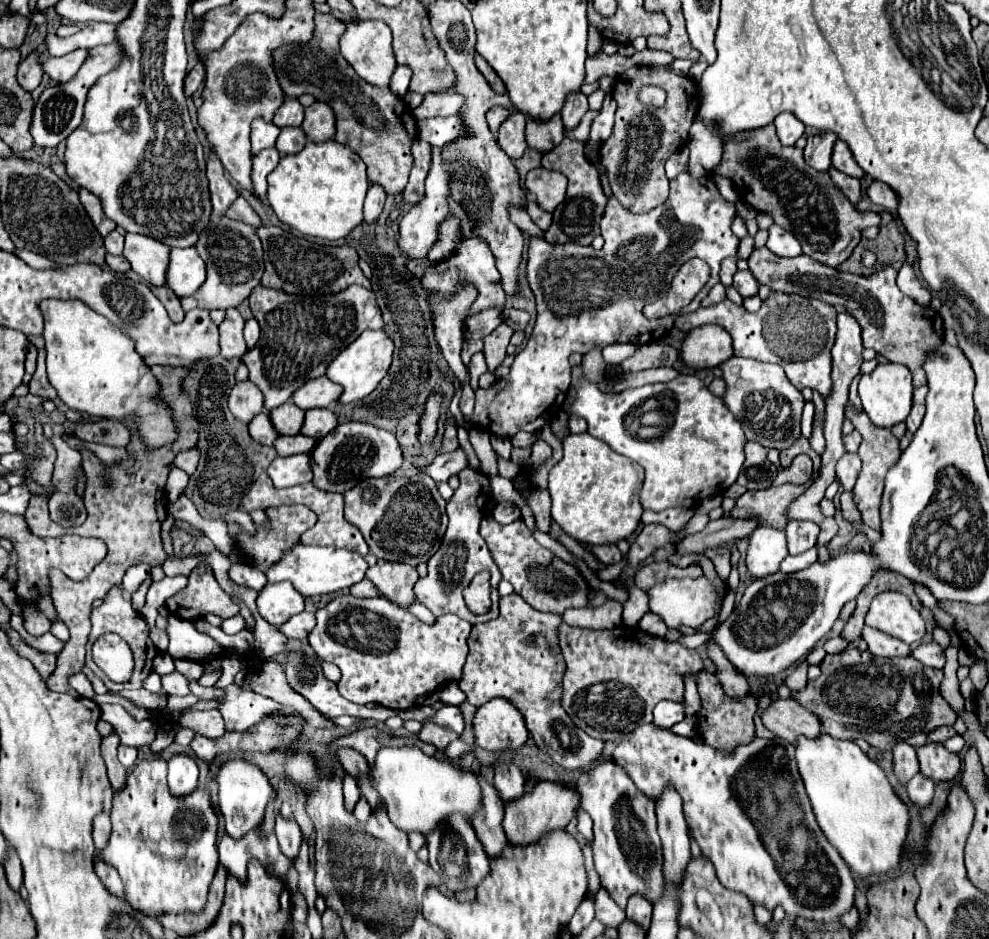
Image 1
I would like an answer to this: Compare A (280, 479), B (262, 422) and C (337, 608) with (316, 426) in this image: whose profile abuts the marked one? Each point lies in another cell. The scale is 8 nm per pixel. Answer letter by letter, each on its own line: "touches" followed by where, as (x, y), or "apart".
A: apart
B: apart
C: apart

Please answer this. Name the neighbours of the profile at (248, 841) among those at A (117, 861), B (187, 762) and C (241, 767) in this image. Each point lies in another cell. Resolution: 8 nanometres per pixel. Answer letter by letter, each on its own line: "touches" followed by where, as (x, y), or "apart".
A: touches (217, 850)
B: apart
C: touches (241, 836)

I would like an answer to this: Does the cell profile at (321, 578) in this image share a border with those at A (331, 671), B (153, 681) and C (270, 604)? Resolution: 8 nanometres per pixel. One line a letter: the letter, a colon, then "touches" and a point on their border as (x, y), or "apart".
A: apart
B: apart
C: touches (289, 583)

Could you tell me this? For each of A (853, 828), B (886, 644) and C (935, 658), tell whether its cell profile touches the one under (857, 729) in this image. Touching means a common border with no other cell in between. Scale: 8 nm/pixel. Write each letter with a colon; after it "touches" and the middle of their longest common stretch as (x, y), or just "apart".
A: touches (836, 737)
B: touches (886, 657)
C: touches (925, 664)

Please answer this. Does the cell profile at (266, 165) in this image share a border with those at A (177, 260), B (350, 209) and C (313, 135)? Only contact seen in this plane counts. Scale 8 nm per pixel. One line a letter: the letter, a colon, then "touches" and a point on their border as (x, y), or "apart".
A: apart
B: touches (268, 175)
C: apart

